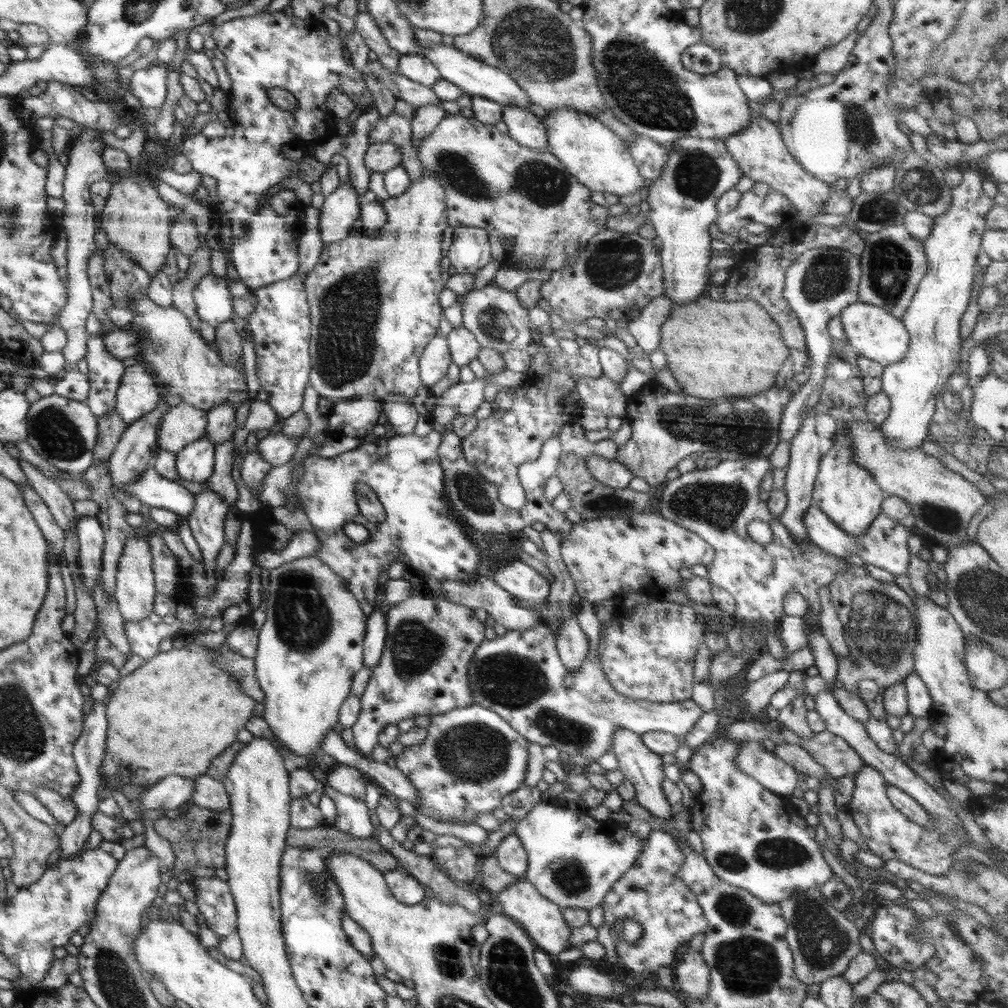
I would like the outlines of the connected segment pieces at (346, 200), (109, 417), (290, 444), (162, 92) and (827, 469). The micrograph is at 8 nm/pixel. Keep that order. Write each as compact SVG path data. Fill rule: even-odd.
M352 181L340 183L325 197L324 206L319 211L320 237L325 246L346 238L350 227L359 218L363 202Z
M115 408L108 411L106 415L97 417L97 422L100 433L98 434L97 446L94 446L93 464L98 463L98 461L104 461L104 459L108 459L113 454L127 428L126 422L118 415Z
M282 432L269 434L259 441L258 453L262 455L262 459L266 459L266 462L276 467L288 462L296 454L298 444L300 437L290 437Z
M157 62L136 70L130 78L130 91L144 107L161 106L168 94L168 63Z
M837 421L832 448L821 456L812 503L826 513L827 517L844 532L852 536L862 536L866 534L874 518L880 514L881 506L887 495L876 484L870 472L866 472L862 466L852 462L852 453L854 453L850 446L852 440L842 432L844 424L844 421Z

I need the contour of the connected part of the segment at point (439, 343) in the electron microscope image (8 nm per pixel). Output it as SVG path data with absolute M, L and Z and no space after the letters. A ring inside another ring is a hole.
M434 336L427 343L426 349L419 359L419 375L421 384L429 391L432 386L447 376L448 368L452 364L445 338Z

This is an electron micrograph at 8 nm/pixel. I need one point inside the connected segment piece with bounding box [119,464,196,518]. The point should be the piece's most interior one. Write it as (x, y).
(152, 489)

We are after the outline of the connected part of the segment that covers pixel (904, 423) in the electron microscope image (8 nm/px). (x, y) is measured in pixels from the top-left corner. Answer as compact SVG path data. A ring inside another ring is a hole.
M974 165L962 170L962 182L951 189L949 210L934 219L932 231L923 244L927 270L901 320L910 336L907 354L899 362L886 365L880 376L882 392L889 396L891 408L888 418L879 426L886 445L892 449L923 448L927 444L936 393L961 362L960 321L973 294L985 217L995 206L982 190L985 174Z

